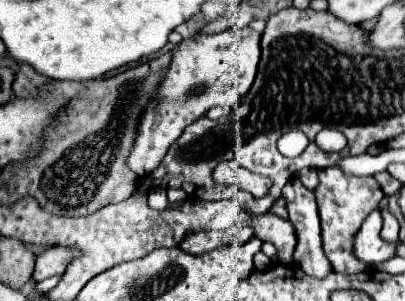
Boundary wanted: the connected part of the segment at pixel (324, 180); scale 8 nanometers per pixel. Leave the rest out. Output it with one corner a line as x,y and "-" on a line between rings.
324,168
318,172
318,186
314,188
316,200
318,200
318,212
322,222
322,250
326,258
330,260
334,271
344,275
358,274
365,272
366,264
356,260
352,254
352,238
360,230
364,218
378,208
380,200
384,198
382,188
374,180
374,176
358,178
348,176
340,168

